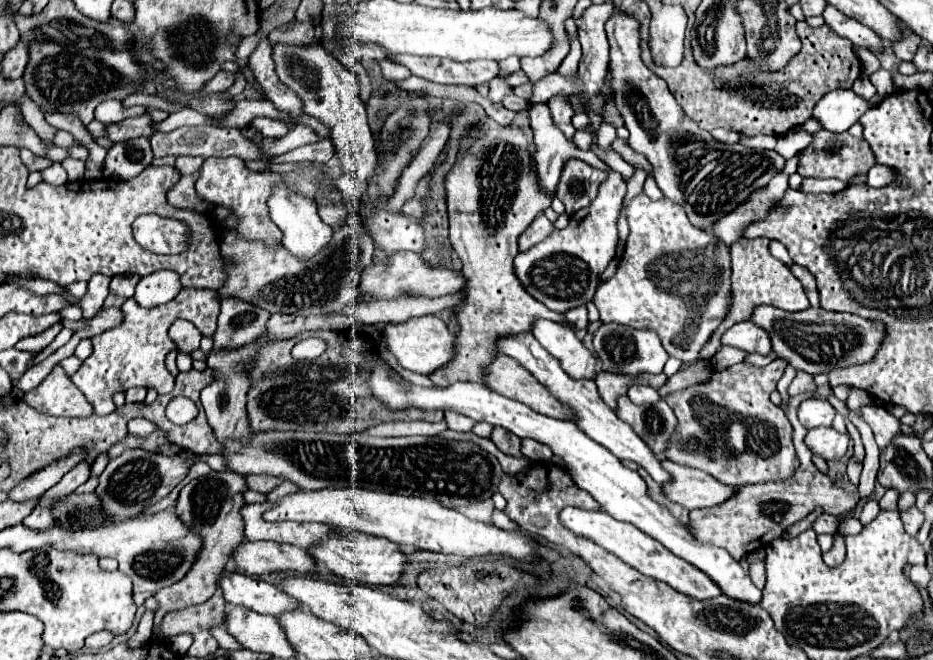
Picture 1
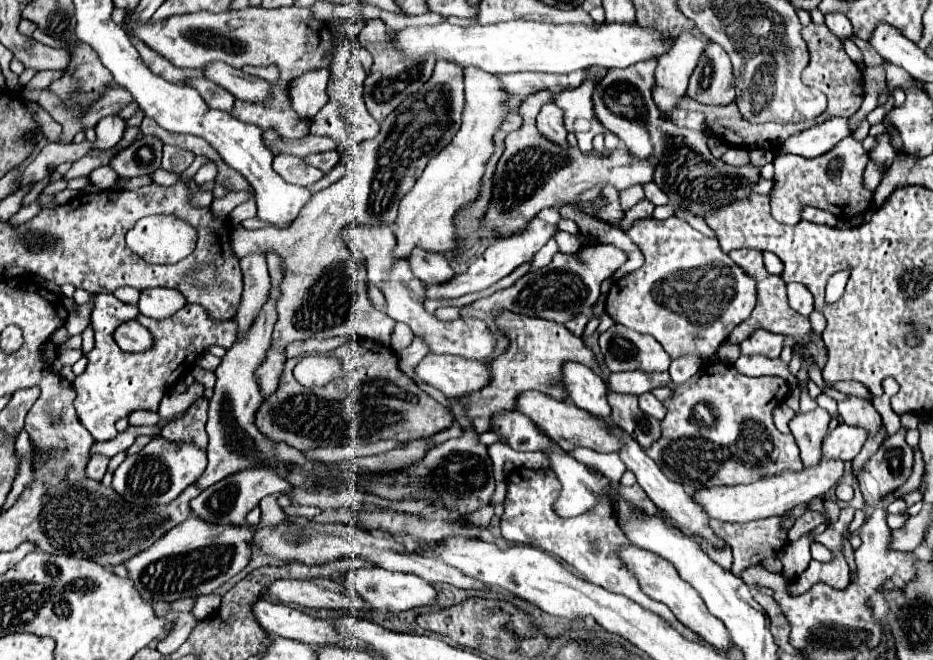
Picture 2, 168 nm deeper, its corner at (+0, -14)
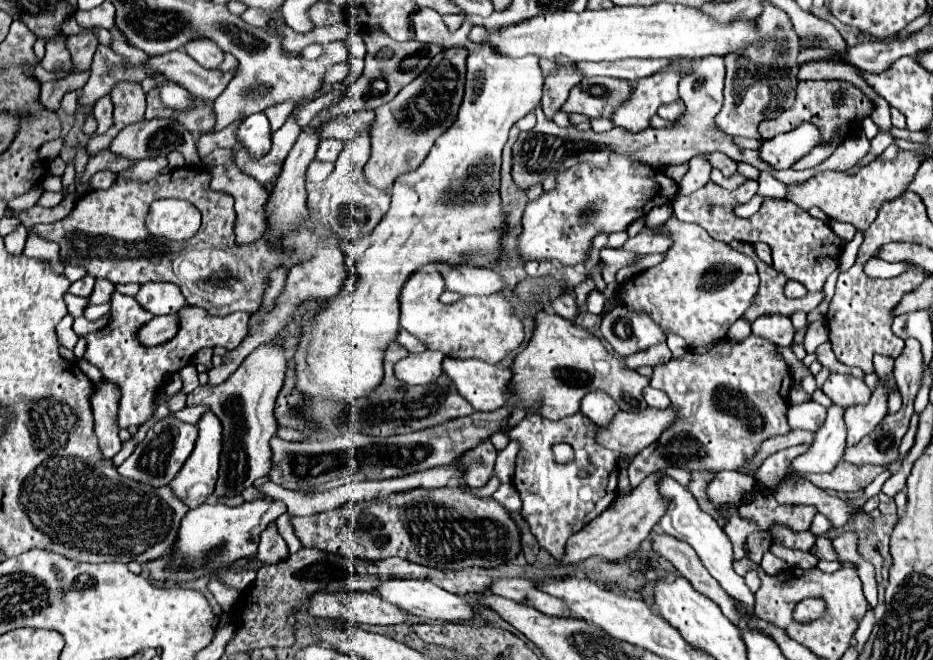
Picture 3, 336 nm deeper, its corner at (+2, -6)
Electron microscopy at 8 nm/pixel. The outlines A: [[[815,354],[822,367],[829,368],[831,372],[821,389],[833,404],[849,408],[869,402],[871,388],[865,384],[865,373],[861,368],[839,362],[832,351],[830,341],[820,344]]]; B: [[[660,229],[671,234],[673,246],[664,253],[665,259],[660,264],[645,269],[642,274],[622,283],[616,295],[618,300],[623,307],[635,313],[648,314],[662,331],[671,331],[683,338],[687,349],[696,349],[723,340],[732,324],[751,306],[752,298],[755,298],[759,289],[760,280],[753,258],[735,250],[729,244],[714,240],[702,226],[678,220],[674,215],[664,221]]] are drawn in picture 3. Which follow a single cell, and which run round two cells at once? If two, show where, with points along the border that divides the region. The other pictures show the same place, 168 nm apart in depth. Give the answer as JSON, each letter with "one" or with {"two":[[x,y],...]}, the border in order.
{"A":{"two":[[831,373],[849,374],[863,379]]},"B":"one"}

